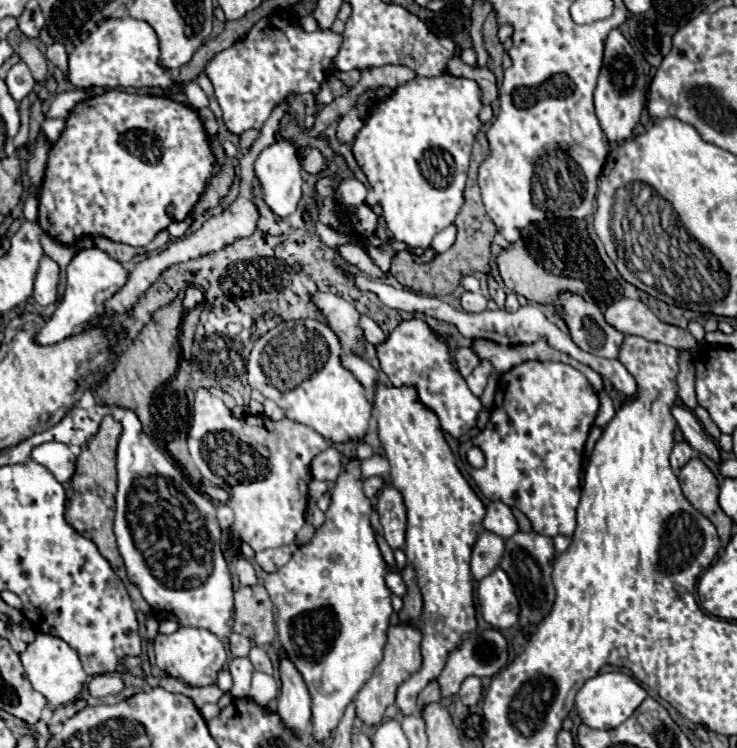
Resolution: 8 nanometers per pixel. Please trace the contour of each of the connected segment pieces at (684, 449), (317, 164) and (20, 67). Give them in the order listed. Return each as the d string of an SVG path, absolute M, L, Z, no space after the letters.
M680 442L680 444L674 444L674 450L670 454L670 464L672 464L672 470L678 472L690 458L694 456L694 450L690 448L688 442Z
M304 146L304 148L300 148L300 154L302 154L302 168L308 174L318 174L324 170L324 158L316 148Z
M24 62L14 64L14 66L10 68L8 76L6 76L8 92L10 92L10 96L12 96L16 102L20 102L22 98L26 98L26 96L32 92L34 84L36 84L36 80L32 78L32 74L30 74L30 70L28 70L28 66L26 66Z

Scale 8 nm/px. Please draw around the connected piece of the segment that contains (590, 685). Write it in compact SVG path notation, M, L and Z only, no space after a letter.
M606 672L586 680L586 684L576 694L576 712L582 724L596 730L612 730L626 722L634 714L634 710L644 702L644 698L644 688L632 676L624 672Z

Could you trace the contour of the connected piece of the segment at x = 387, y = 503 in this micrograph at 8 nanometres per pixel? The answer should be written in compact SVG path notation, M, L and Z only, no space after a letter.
M384 488L378 496L378 514L384 528L384 538L392 550L404 548L406 534L406 506L396 488Z

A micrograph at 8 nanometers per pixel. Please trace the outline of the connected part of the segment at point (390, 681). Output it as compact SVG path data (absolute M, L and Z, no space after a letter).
M398 624L398 626L388 628L388 642L386 642L386 648L384 648L384 658L376 666L372 678L364 684L364 688L358 692L358 696L354 700L356 702L356 718L360 718L368 728L374 728L374 726L378 726L382 722L384 710L396 702L398 686L406 678L410 678L414 672L420 670L420 666L422 666L420 640L422 640L420 630L416 630L412 626Z

